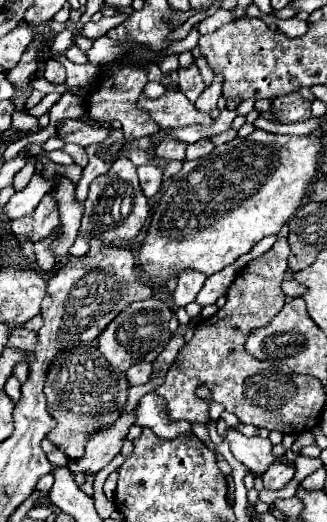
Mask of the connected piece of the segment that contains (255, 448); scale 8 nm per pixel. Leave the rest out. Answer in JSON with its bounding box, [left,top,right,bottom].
[222,428,294,472]

